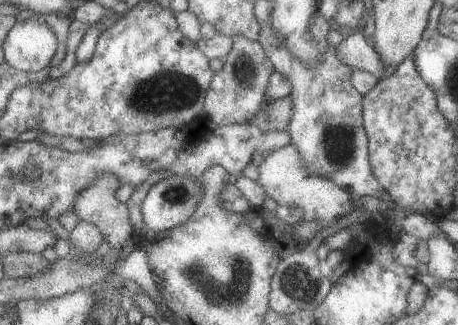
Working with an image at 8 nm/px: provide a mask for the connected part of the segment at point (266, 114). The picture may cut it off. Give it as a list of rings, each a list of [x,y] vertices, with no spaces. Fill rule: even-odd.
[[[292,96],[272,100],[260,111],[251,123],[265,132],[287,131],[295,115],[295,105]]]

